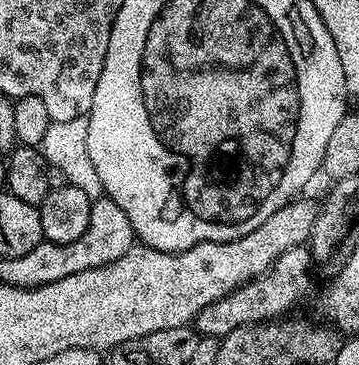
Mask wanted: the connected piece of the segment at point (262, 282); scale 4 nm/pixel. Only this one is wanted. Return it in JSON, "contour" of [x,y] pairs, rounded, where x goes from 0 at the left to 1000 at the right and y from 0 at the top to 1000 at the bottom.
{"contour":[[[844,671],[802,682],[724,759],[669,781],[635,814],[613,814],[613,825],[591,825],[591,836],[568,836],[538,879],[538,899],[554,921],[585,918],[616,934],[646,901],[669,901],[705,885],[747,885],[755,874],[780,874],[811,860],[808,852],[864,797],[864,732],[869,701],[861,674]]]}

